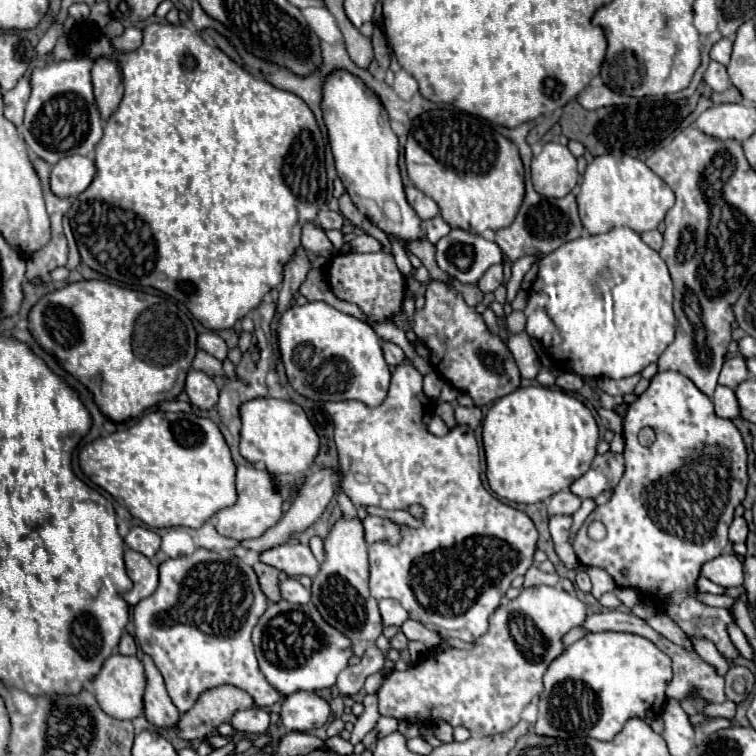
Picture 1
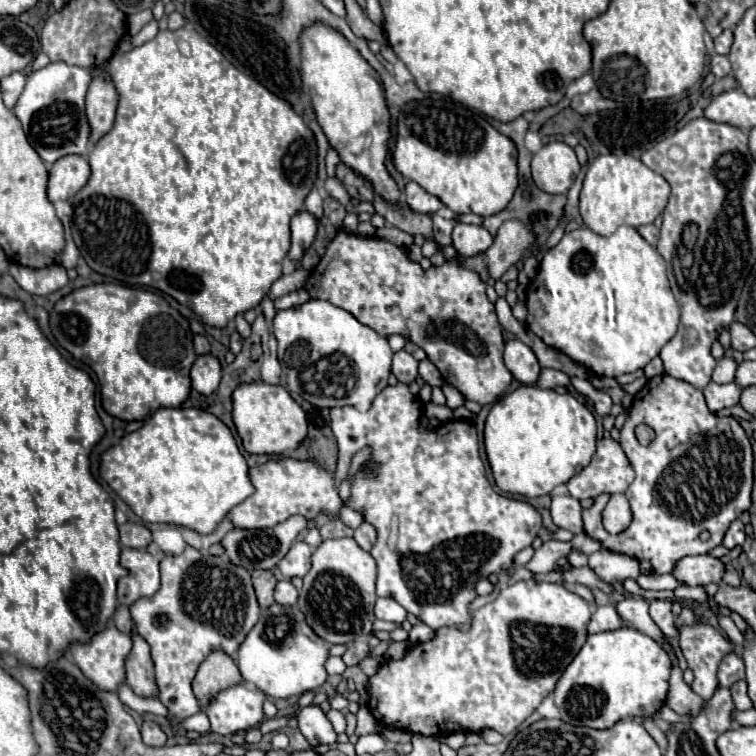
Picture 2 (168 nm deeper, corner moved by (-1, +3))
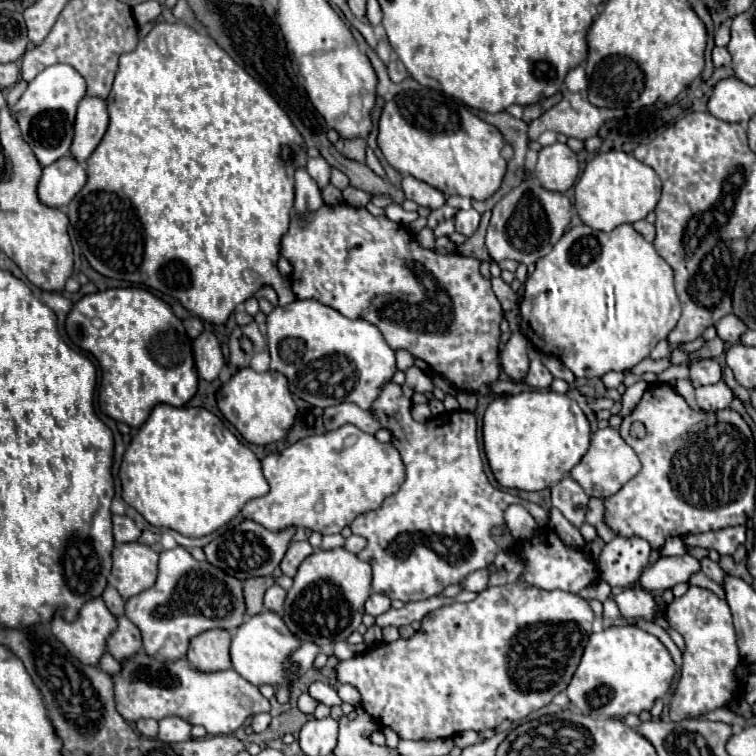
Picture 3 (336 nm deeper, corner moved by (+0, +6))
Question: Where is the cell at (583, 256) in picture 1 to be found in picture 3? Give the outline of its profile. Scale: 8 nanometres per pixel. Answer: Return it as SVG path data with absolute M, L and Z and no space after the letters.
M585 224L573 226L571 230L567 230L561 236L561 240L553 246L551 254L537 260L535 272L525 282L525 294L523 294L523 300L521 300L521 318L523 318L521 320L521 332L531 342L535 342L535 348L557 356L577 378L599 378L599 376L603 376L607 372L631 370L635 364L639 364L643 358L647 358L651 354L651 350L657 346L657 342L667 338L667 334L677 326L679 316L681 316L681 306L679 306L679 298L675 294L671 266L655 252L653 244L649 244L631 224L621 224L613 232L599 232L599 230L593 230L593 228L585 226Z

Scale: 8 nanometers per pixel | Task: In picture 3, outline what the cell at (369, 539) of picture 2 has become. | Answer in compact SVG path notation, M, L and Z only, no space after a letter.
M351 534L351 536L347 538L347 542L345 542L345 548L347 548L349 552L353 552L353 554L359 554L365 546L367 546L367 540L365 540L363 536L357 536L357 534Z

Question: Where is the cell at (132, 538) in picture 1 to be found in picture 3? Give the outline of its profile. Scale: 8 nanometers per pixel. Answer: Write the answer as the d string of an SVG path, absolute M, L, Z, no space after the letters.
M113 516L113 536L117 544L135 542L141 536L141 530L129 516Z

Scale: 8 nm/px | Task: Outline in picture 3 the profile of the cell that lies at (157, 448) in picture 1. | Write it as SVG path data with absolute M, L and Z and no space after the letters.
M157 404L147 422L129 442L121 458L119 480L123 488L123 500L149 524L171 528L183 536L193 538L215 532L231 518L235 518L245 502L269 492L269 484L263 478L261 462L257 456L247 446L243 446L213 412L193 406L175 408L169 404Z

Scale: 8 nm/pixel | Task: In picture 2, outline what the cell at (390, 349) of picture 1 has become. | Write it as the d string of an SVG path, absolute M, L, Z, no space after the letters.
M398 351L394 353L394 361L392 361L392 373L396 375L396 379L404 385L410 385L412 381L416 381L418 377L418 361L406 353L406 351Z

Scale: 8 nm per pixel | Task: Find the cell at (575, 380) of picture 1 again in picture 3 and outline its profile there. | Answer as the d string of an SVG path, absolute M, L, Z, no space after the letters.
M529 344L529 358L531 358L531 368L529 374L525 376L525 384L531 388L549 388L553 382L553 374L545 368L545 364L541 362L541 352L533 348L533 344Z

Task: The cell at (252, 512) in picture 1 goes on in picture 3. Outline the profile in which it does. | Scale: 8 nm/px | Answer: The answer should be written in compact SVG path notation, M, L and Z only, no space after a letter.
M341 426L321 436L307 436L279 454L265 456L261 466L271 490L261 498L249 500L241 516L269 530L299 526L321 534L341 532L357 514L381 506L405 478L397 450L391 444L377 442L375 436L355 426Z

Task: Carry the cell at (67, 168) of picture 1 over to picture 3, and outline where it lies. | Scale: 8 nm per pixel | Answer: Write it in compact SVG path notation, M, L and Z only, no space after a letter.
M67 154L43 168L37 190L39 200L51 208L61 208L73 200L73 196L85 186L85 180L85 168L71 154Z

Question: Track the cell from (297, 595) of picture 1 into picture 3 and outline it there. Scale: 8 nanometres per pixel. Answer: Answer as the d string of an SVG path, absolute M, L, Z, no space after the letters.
M273 584L267 592L265 592L265 608L273 610L273 612L281 612L283 604L287 598L287 590L283 590L279 584Z

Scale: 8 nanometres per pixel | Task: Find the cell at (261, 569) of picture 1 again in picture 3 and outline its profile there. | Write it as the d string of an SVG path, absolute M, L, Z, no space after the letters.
M259 576L259 578L249 578L243 582L245 586L245 602L247 602L247 614L259 614L263 610L263 596L269 586L273 586L275 580L271 576Z

